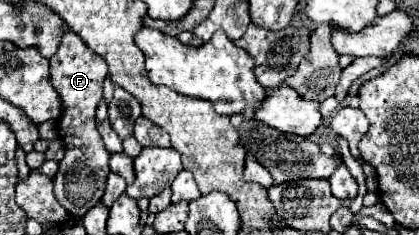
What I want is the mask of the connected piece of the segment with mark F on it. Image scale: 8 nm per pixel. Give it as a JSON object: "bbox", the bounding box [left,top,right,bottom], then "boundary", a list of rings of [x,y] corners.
{"bbox":[49,31,109,217],"boundary":[[[73,31],[63,35],[59,51],[49,59],[51,63],[51,83],[59,89],[63,97],[65,113],[59,119],[59,137],[65,143],[65,157],[59,163],[59,173],[55,175],[55,197],[73,215],[83,217],[91,207],[95,207],[105,191],[109,175],[109,157],[99,131],[95,127],[95,109],[103,99],[103,81],[107,77],[107,63],[103,57],[95,55]]]}

